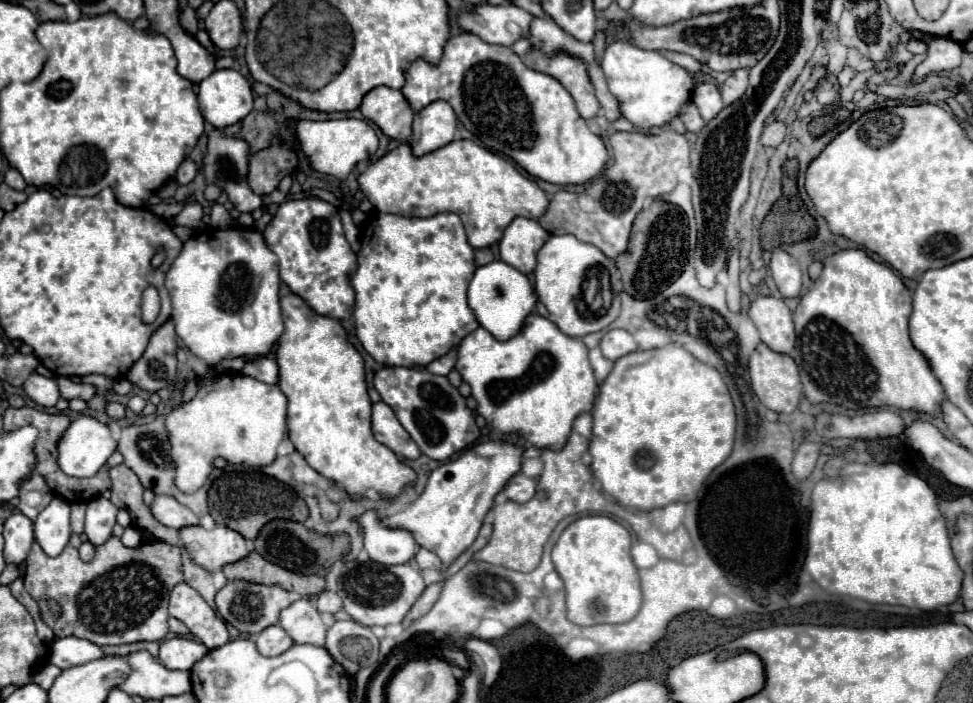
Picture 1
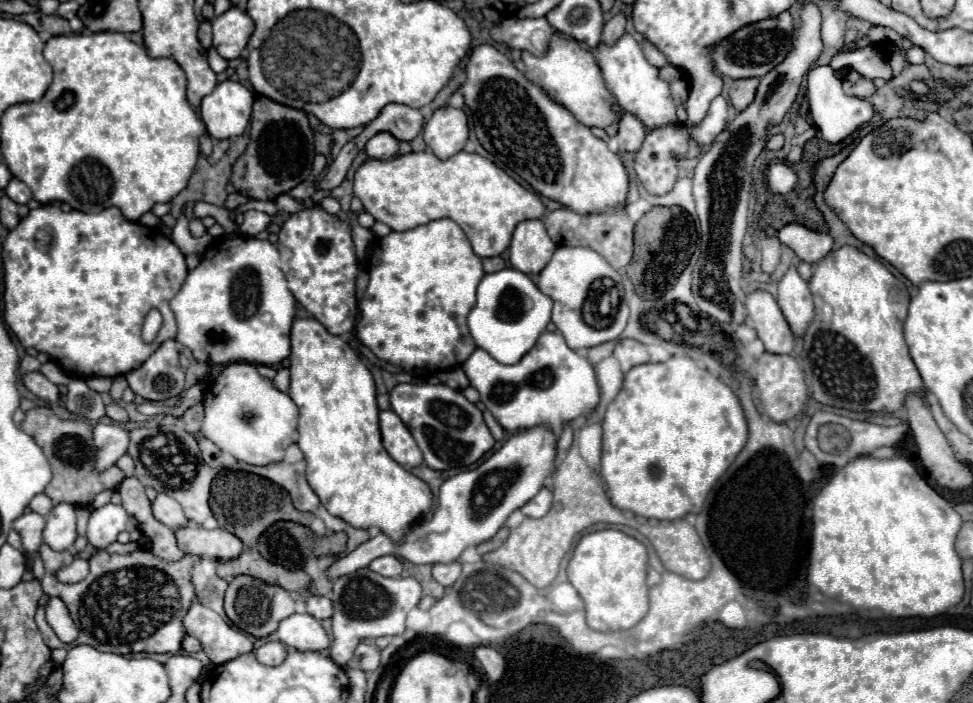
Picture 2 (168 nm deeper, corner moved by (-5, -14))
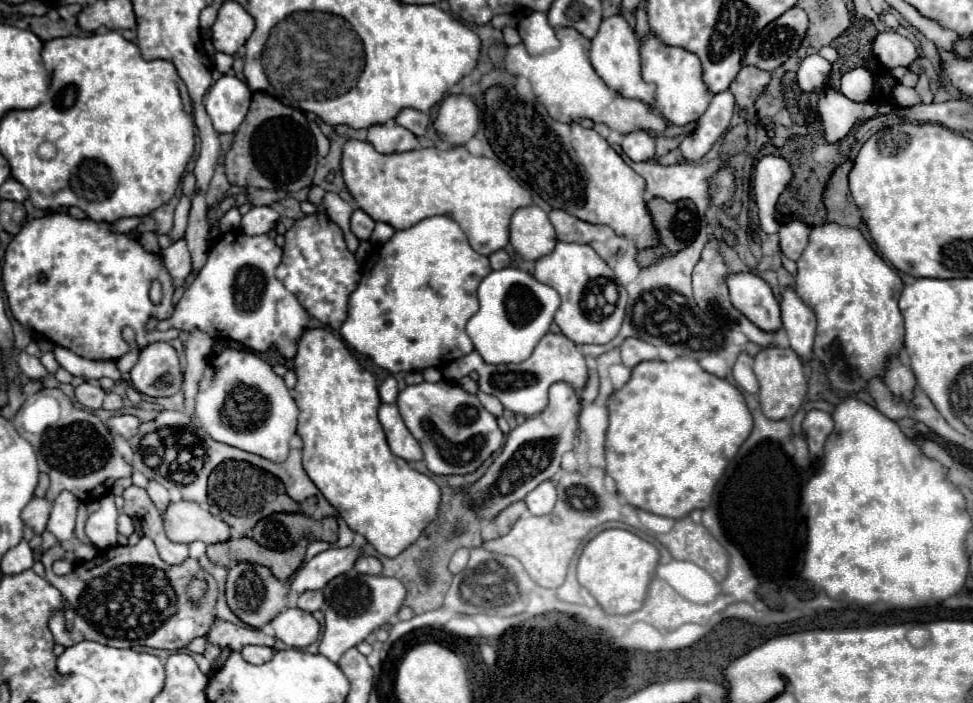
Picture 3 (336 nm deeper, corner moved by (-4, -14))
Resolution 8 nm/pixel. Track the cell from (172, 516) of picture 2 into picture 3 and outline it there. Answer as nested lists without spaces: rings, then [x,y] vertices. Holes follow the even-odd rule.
[[[149,480],[149,484],[147,484],[147,494],[149,494],[149,498],[153,500],[153,504],[163,512],[167,506],[169,506],[169,492],[167,492],[167,488],[163,488],[161,484],[155,484],[155,480]]]

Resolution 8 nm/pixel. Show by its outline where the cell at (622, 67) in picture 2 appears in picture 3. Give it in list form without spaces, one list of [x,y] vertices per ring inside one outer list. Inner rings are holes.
[[[621,14],[609,16],[601,22],[599,32],[591,40],[591,64],[595,72],[617,92],[621,92],[625,98],[637,98],[647,104],[653,104],[653,94],[655,86],[647,84],[641,78],[641,58],[639,58],[639,42],[633,32],[633,28],[627,24],[627,20]]]

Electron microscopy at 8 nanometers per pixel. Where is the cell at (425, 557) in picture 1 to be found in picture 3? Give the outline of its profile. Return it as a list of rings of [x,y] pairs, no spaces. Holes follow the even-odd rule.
[[[459,548],[459,550],[453,554],[451,562],[449,562],[449,570],[451,570],[453,574],[463,572],[465,566],[467,566],[467,560],[469,560],[469,550],[467,550],[467,548]]]

